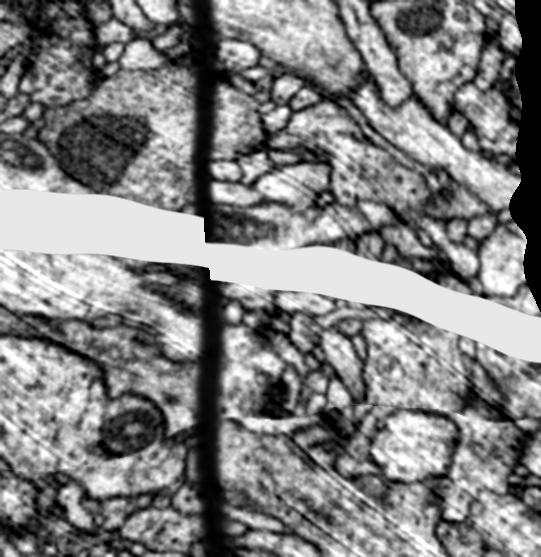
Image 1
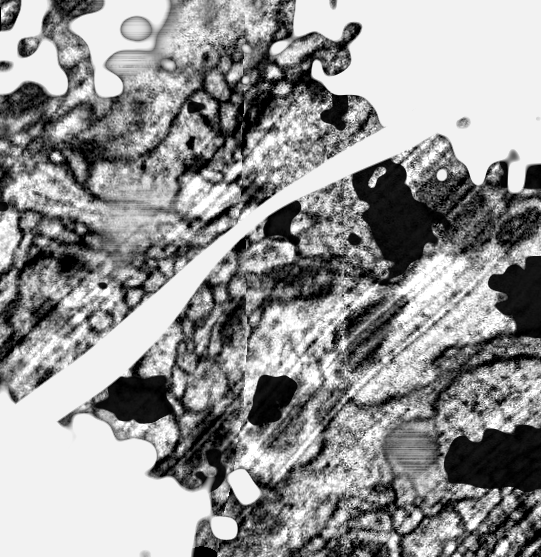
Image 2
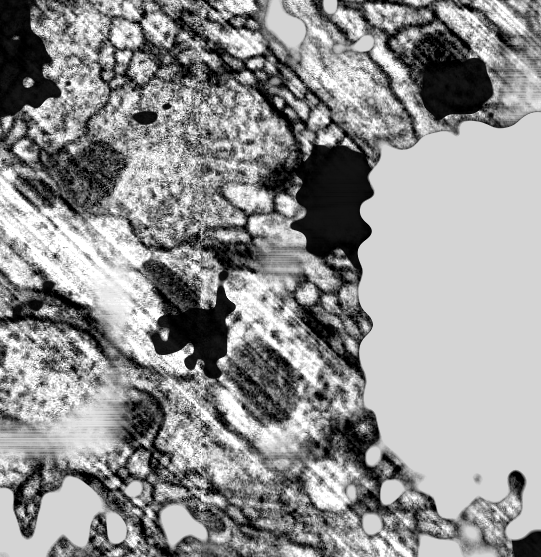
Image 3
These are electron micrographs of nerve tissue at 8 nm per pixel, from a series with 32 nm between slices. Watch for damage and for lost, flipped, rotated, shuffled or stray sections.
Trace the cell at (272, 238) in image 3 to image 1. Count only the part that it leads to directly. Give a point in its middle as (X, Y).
(227, 193)

